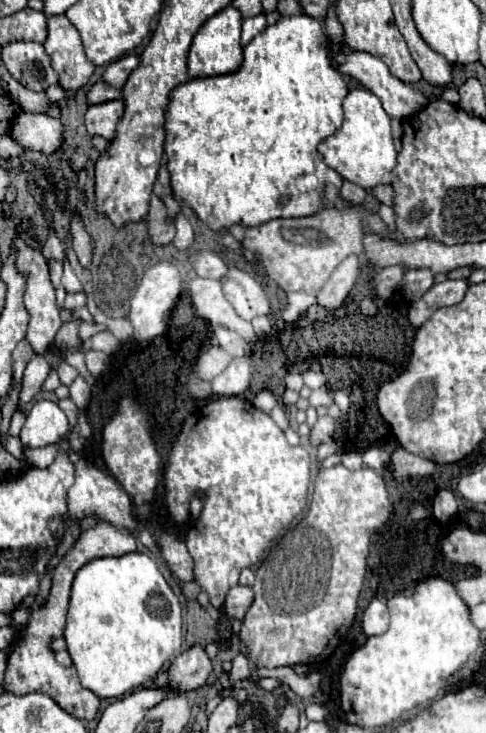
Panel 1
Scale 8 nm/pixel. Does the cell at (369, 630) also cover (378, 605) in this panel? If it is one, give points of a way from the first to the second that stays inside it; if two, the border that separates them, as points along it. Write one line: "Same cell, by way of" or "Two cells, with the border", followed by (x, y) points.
Same cell, by way of (374, 618)

